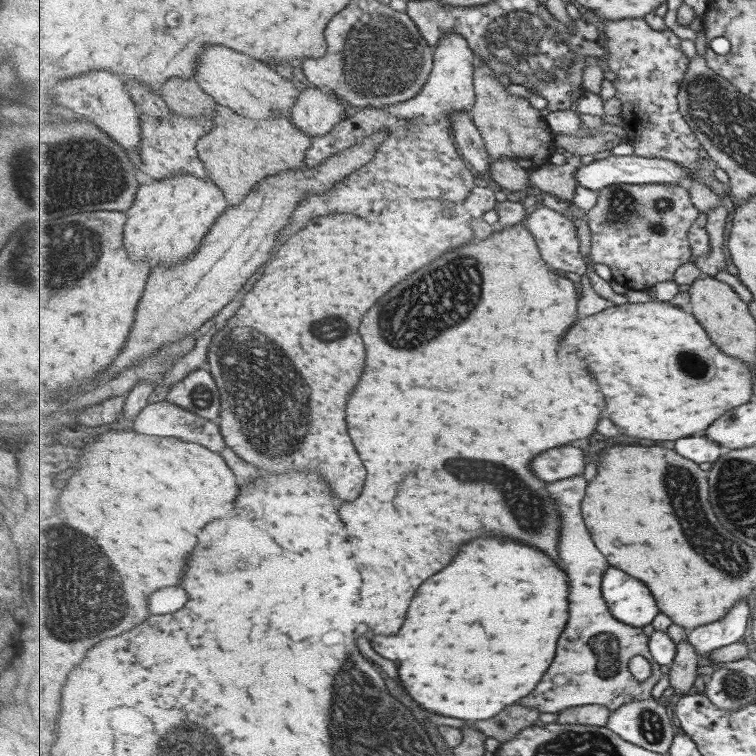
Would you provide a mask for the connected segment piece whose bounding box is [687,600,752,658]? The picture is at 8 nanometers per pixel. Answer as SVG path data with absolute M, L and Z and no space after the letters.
M747 600L737 602L737 606L731 608L731 612L721 620L690 631L687 636L690 644L700 656L709 658L707 654L741 641L749 628L747 620L751 611Z

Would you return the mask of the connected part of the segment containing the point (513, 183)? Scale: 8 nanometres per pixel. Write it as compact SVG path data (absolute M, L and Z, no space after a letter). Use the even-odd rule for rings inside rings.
M505 156L501 160L494 160L489 168L493 181L497 182L501 188L515 192L529 190L529 184L532 184L530 171L530 168L523 168L515 160Z

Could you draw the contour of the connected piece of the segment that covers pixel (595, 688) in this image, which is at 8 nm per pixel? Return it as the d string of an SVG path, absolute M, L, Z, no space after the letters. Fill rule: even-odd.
M583 476L549 484L549 492L553 492L553 499L561 504L561 514L565 516L561 530L561 536L565 536L565 540L561 540L561 556L565 556L563 568L569 574L569 600L573 600L573 604L569 604L571 618L559 640L557 660L553 662L553 668L549 668L549 676L545 676L545 680L537 686L537 692L519 702L523 706L537 708L540 712L560 713L567 707L585 707L590 704L602 704L615 711L623 704L652 698L653 688L663 677L661 664L650 651L650 637L645 635L642 628L617 620L604 599L604 576L609 562L599 552L585 526L581 514L585 490L587 480ZM635 656L643 656L651 664L650 677L645 681L639 682L633 676L633 668L629 668Z

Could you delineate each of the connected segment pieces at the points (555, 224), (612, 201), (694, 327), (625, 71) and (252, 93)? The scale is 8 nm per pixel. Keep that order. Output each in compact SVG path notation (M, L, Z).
M545 206L531 209L526 222L542 256L553 269L581 276L587 272L585 257L579 252L581 239L575 222Z
M613 184L599 190L599 200L586 218L592 236L592 260L606 264L618 280L633 290L649 291L656 284L674 280L677 269L692 258L689 232L700 216L688 186L677 184Z
M669 302L613 304L609 308L579 320L561 342L559 352L583 354L593 378L601 384L609 400L611 420L623 426L625 434L649 440L679 440L707 430L713 420L721 418L727 410L741 407L752 401L755 372L739 358L723 354L709 332L692 312Z
M643 18L625 20L605 20L603 35L607 40L608 70L616 74L612 84L616 88L614 96L623 101L620 116L627 132L627 140L634 147L633 154L643 157L657 157L681 163L690 174L692 181L697 180L696 166L700 162L701 141L696 137L689 123L685 120L679 106L679 92L689 70L690 59L681 50L681 40L667 28L665 31L653 30Z
M225 46L209 48L205 58L201 58L197 82L218 104L233 108L235 114L241 114L243 110L243 115L257 120L269 120L275 116L291 117L292 108L302 92L289 79L277 74L274 67Z

